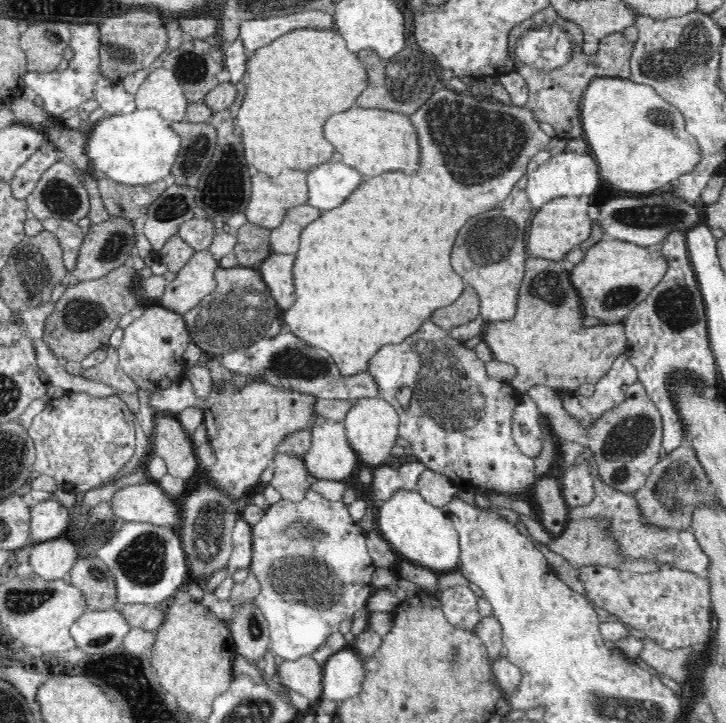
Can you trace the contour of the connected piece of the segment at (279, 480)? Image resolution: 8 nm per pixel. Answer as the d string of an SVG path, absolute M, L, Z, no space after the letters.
M283 452L276 453L270 464L271 484L282 498L297 501L310 486L307 468L303 460Z

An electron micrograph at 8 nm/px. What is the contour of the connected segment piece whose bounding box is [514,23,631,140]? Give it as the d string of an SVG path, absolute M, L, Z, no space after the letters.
M564 24L564 29L572 34L574 42L576 42L576 58L572 58L570 66L564 66L562 70L554 70L554 72L546 72L546 74L538 74L534 68L530 66L524 66L524 64L516 64L514 72L518 72L522 78L526 81L526 87L528 88L528 102L524 104L524 109L532 111L534 119L536 121L548 123L554 131L557 137L560 139L570 138L583 138L581 127L581 117L578 113L581 108L581 96L584 94L584 90L588 87L588 83L596 76L619 76L623 79L630 79L631 72L629 69L629 52L631 50L631 41L624 39L626 45L626 52L622 54L622 40L618 33L614 33L614 36L607 36L598 42L596 56L600 58L590 58L588 52L582 52L582 44L586 40L584 33L582 33L582 27L572 24Z

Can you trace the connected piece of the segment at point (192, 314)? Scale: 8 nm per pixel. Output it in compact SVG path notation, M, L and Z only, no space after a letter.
M240 265L232 268L218 266L214 278L217 282L215 289L183 314L191 342L212 357L243 349L266 337L279 309L258 270Z

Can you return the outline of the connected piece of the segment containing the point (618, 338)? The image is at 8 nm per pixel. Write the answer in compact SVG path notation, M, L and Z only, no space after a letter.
M527 252L525 257L525 275L517 291L516 310L506 322L486 322L483 342L489 346L493 358L500 362L508 362L516 367L516 376L511 379L511 386L522 396L528 395L534 385L550 386L550 390L577 391L581 384L596 384L612 366L614 360L625 353L626 337L623 323L585 327L581 305L578 304L577 290L568 282L567 266L572 262L565 259L552 261L537 257Z

